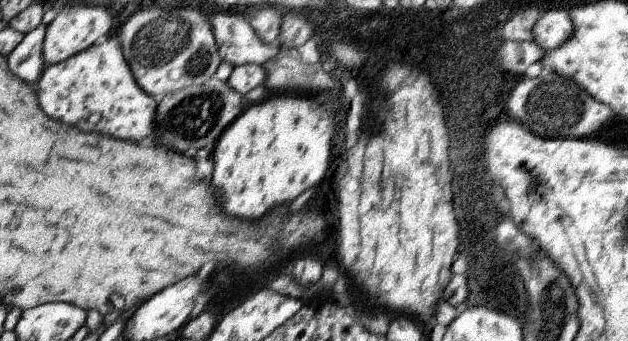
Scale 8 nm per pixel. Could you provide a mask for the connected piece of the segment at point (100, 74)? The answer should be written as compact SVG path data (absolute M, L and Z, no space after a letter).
M112 36L58 65L46 68L37 82L39 102L43 102L45 114L51 114L51 118L67 124L79 124L99 112L103 114L103 120L93 132L111 134L121 140L145 138L151 132L151 122L157 120L159 101L139 86L124 52L121 52L121 41Z

